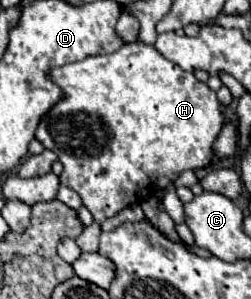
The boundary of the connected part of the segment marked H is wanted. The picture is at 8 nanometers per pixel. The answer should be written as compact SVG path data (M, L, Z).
M127 42L113 54L89 56L81 62L51 68L49 78L61 86L63 98L41 118L35 138L59 156L63 164L59 180L75 192L79 190L83 204L93 214L93 224L77 238L77 246L83 252L97 252L101 222L109 216L115 216L127 204L141 202L149 196L149 190L163 190L183 170L209 166L213 142L223 126L223 106L207 84L169 62L153 44Z

